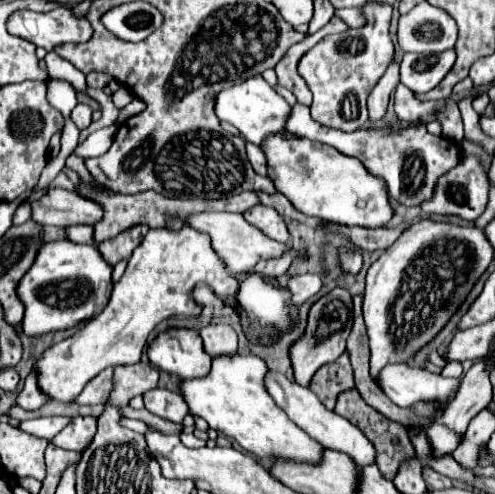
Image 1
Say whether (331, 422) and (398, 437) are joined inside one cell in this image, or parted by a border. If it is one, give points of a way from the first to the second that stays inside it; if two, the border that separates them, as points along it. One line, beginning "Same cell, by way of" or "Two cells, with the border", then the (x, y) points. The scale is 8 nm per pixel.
Two cells, with the border (335, 410), (337, 415), (341, 415), (341, 417), (350, 421), (363, 432), (366, 438), (369, 438), (376, 451), (376, 464)

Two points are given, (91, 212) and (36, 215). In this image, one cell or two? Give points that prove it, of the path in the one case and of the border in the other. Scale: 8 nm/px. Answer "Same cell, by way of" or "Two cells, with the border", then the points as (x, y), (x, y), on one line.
Same cell, by way of (50, 205)

